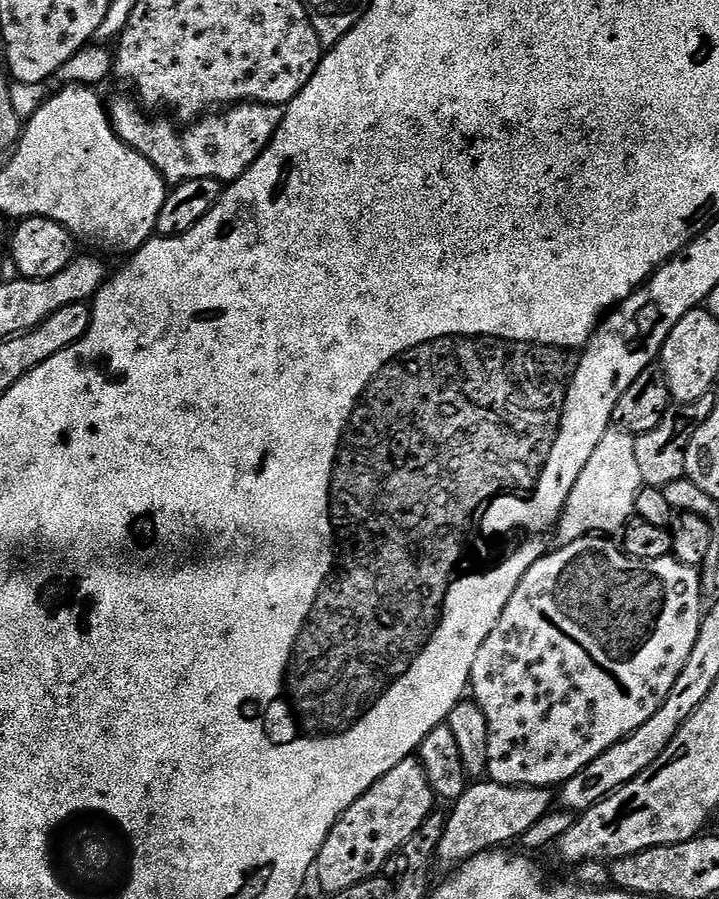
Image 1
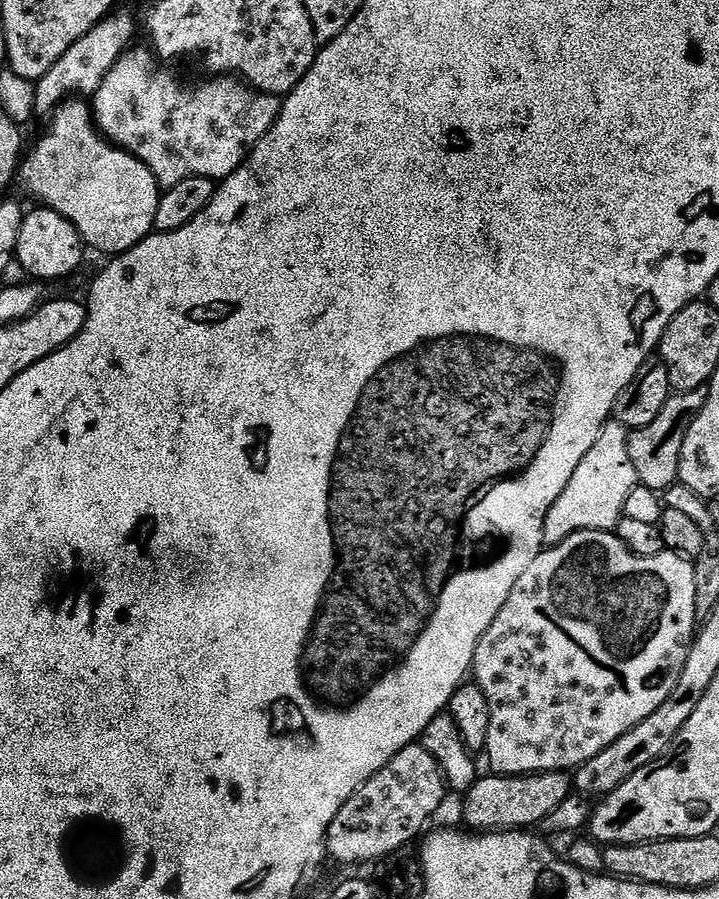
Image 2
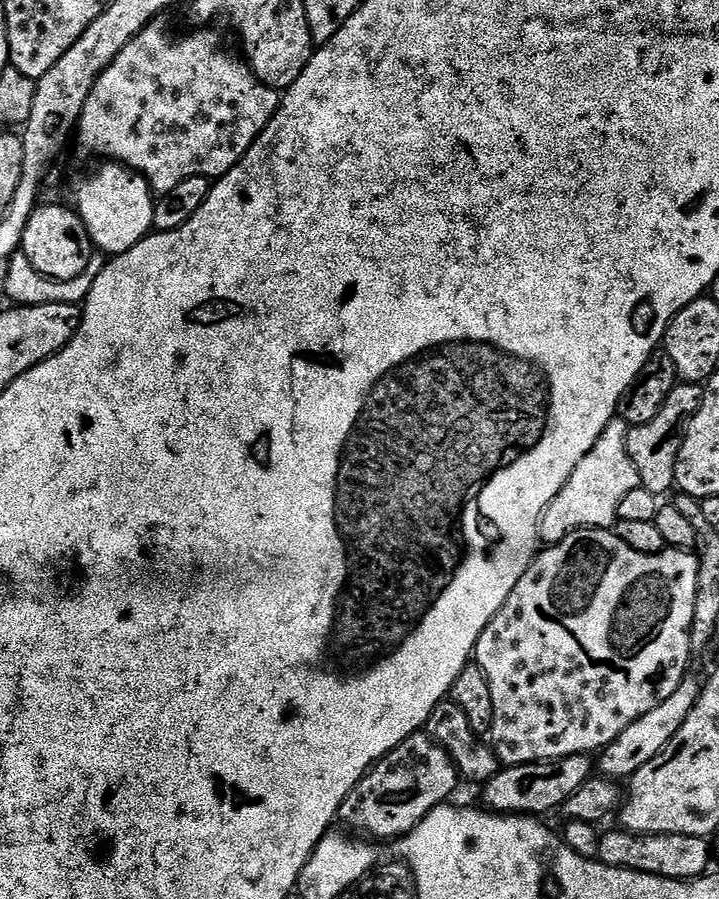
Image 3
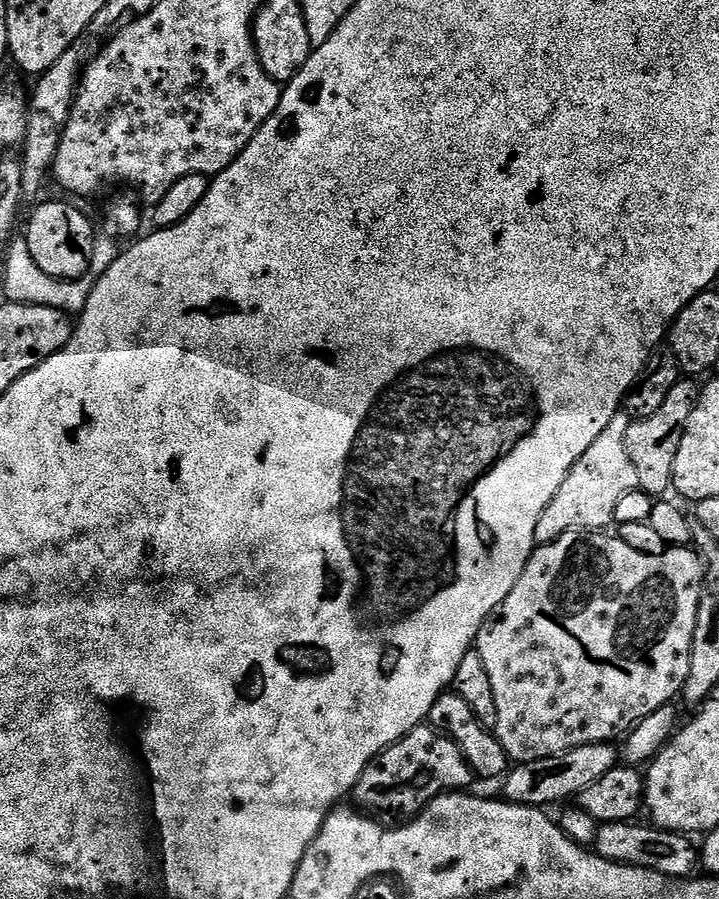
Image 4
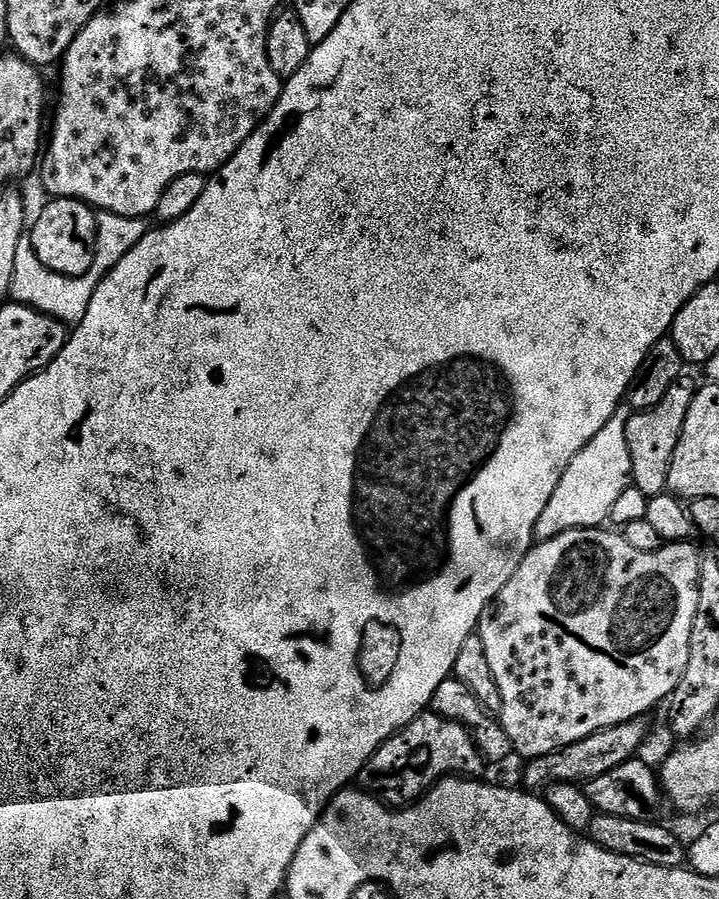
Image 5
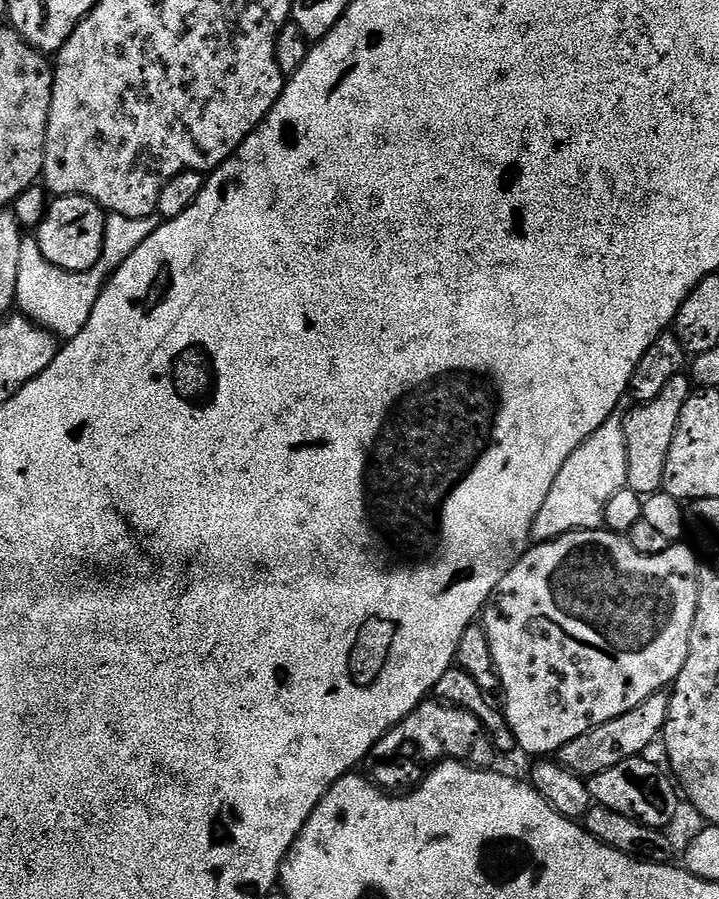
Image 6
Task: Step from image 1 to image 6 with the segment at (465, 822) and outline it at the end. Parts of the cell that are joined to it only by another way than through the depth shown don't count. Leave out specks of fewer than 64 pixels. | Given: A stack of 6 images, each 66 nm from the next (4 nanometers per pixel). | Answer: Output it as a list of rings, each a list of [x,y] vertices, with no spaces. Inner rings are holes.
[[[667,691],[655,692],[646,702],[642,702],[634,710],[614,718],[597,728],[591,728],[586,734],[574,738],[574,742],[566,742],[558,753],[558,763],[570,769],[581,778],[597,776],[602,770],[610,770],[618,766],[618,762],[626,762],[626,758],[644,756],[652,743],[661,739],[666,726],[666,714],[670,710]]]

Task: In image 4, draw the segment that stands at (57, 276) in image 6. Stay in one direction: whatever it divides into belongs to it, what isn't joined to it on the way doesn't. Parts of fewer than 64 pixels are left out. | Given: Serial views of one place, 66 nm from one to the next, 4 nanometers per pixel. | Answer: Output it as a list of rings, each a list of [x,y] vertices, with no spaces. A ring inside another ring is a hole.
[[[104,234],[97,235],[96,245],[92,251],[92,265],[88,272],[82,274],[76,280],[59,280],[46,270],[41,270],[38,262],[30,258],[30,246],[27,239],[16,238],[8,246],[6,259],[8,259],[8,296],[7,299],[13,304],[37,304],[38,306],[50,306],[54,310],[62,310],[69,314],[79,314],[83,312],[94,286],[110,270],[110,266],[122,251],[121,245],[116,245],[110,237]]]

